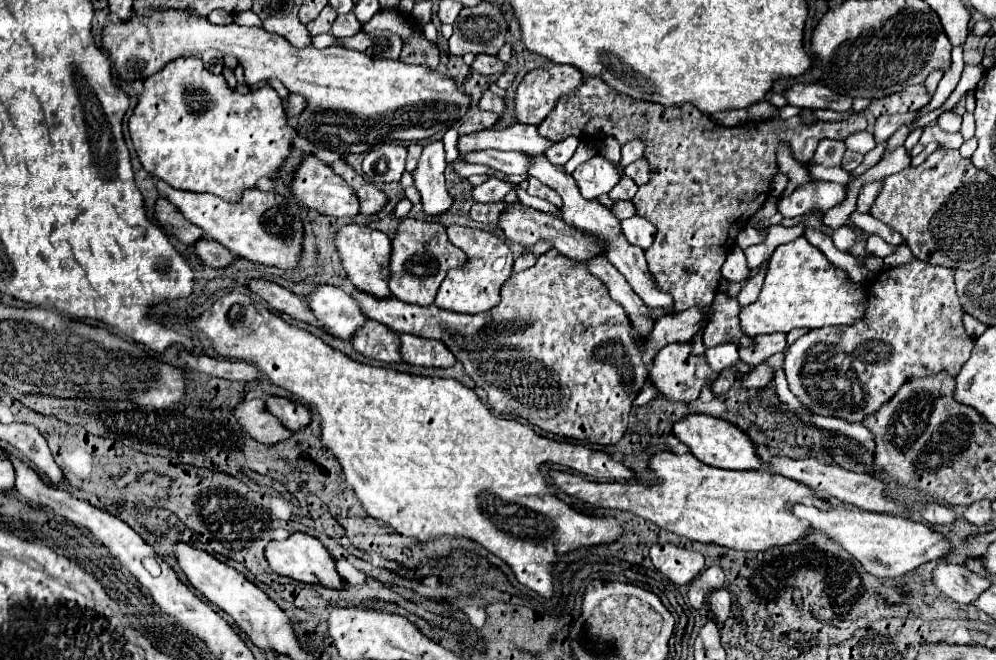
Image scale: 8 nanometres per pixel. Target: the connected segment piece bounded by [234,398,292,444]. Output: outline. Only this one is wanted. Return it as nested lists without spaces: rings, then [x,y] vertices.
[[[252,398],[240,402],[234,410],[236,420],[240,426],[244,426],[244,432],[250,438],[256,438],[256,442],[262,444],[276,444],[280,440],[286,440],[292,436],[290,430],[286,430],[272,414],[268,414],[262,398]]]

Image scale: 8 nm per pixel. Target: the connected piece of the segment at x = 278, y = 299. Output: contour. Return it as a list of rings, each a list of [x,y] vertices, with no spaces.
[[[254,278],[254,280],[250,280],[248,288],[250,288],[254,294],[258,294],[260,298],[264,298],[274,310],[286,312],[286,314],[290,314],[290,316],[296,318],[296,320],[304,320],[304,322],[308,322],[308,324],[314,324],[314,326],[324,328],[324,326],[314,318],[314,314],[310,312],[310,308],[304,306],[302,298],[298,298],[298,296],[292,294],[292,292],[288,292],[286,288],[274,284],[274,282],[268,282],[268,280],[264,280],[264,278]]]

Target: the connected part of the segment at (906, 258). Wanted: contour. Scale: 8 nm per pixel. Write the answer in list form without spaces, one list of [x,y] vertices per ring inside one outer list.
[[[900,246],[892,256],[888,256],[888,258],[884,258],[884,266],[886,268],[894,268],[894,266],[904,266],[904,264],[910,264],[914,260],[914,256],[912,256],[912,252],[910,252],[910,248],[906,248],[906,246]]]

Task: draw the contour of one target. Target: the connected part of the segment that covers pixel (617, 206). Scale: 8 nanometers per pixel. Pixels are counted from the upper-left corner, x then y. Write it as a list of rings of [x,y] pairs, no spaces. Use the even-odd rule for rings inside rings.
[[[620,200],[620,202],[614,202],[614,204],[612,204],[612,214],[616,214],[618,220],[624,220],[624,218],[634,216],[634,214],[636,214],[636,208],[634,208],[632,202]]]

